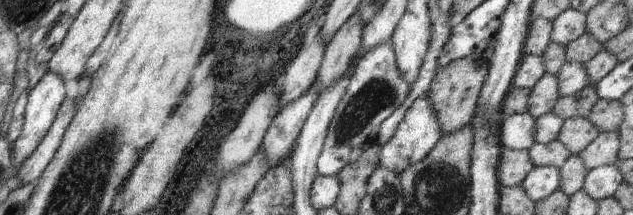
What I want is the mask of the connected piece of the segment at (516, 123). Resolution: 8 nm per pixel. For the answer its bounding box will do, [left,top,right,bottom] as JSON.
[499,114,536,150]

